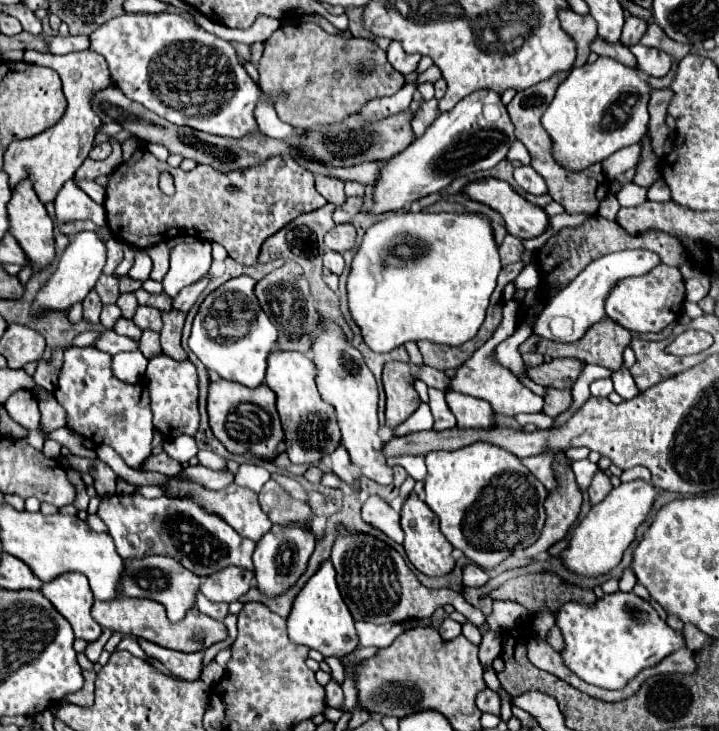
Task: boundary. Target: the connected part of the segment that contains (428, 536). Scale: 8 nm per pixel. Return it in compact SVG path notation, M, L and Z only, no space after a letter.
M411 494L401 510L401 528L405 532L405 552L409 562L423 572L425 576L445 576L453 572L455 560L451 556L453 546L447 544L447 538L439 532L439 518L427 508L425 502L417 498L417 494Z

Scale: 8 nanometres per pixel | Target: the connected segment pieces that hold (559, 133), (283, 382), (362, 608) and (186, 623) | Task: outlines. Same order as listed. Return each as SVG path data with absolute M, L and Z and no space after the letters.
M599 58L591 66L573 68L569 72L569 76L565 78L565 82L557 88L553 102L549 104L549 108L545 110L545 114L541 118L541 124L553 142L555 162L569 172L581 172L595 162L603 162L607 156L611 156L613 152L617 152L625 146L639 144L641 138L647 134L649 92L651 92L651 88L639 76L637 68L627 68L611 58Z
M273 352L267 362L265 384L277 396L277 412L287 444L287 456L293 464L313 464L341 446L341 432L335 418L335 408L327 404L315 384L315 364L301 352Z
M341 528L341 534L333 546L331 562L337 570L337 584L343 600L355 620L387 624L387 622L409 622L419 618L431 618L437 608L451 604L475 626L485 624L485 614L473 608L459 592L453 590L429 590L419 584L417 576L409 570L397 550L387 546L383 540L367 534L349 534Z
M119 596L117 600L107 600L107 602L95 600L91 616L101 624L101 628L109 628L109 630L115 630L119 634L133 634L137 638L143 638L143 640L149 640L149 642L159 644L163 648L179 650L179 652L199 652L199 650L205 650L211 644L217 644L217 642L227 638L225 624L219 620L207 618L197 608L191 608L181 622L173 624L167 620L165 608L159 602L147 600L147 598Z

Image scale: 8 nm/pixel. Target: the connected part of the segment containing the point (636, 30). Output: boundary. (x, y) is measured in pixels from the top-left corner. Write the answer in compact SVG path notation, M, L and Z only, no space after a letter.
M629 16L625 20L625 26L623 26L623 34L621 34L621 44L623 46L633 46L633 44L639 44L643 32L647 30L647 22L641 20L641 18L635 18L635 16Z

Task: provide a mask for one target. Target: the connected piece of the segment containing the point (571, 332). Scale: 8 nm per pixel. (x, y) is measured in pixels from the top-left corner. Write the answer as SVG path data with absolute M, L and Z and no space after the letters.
M619 250L593 260L575 280L571 280L563 290L559 290L547 302L547 306L543 308L543 312L533 324L533 334L555 342L577 342L579 338L585 336L585 332L593 324L607 320L607 314L603 312L603 304L615 280L627 278L627 276L641 276L643 272L649 272L651 268L655 268L659 262L661 262L659 256L649 250Z

